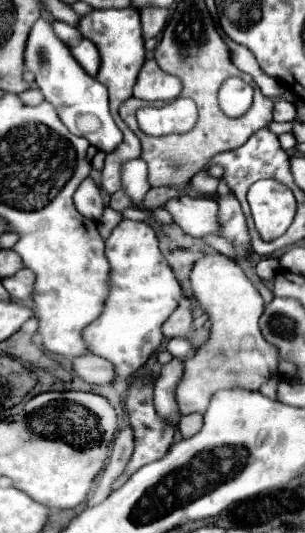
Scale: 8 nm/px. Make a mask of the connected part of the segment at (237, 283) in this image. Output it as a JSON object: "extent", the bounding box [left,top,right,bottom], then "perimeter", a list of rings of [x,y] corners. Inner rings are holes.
{"extent":[176,253,280,415],"perimeter":[[[208,253],[198,259],[190,271],[190,293],[208,315],[210,335],[194,357],[186,361],[182,385],[176,389],[176,401],[182,415],[202,415],[208,409],[210,397],[220,389],[238,387],[258,391],[270,377],[278,375],[280,355],[258,331],[258,309],[262,311],[264,301],[234,259],[222,253]]]}

